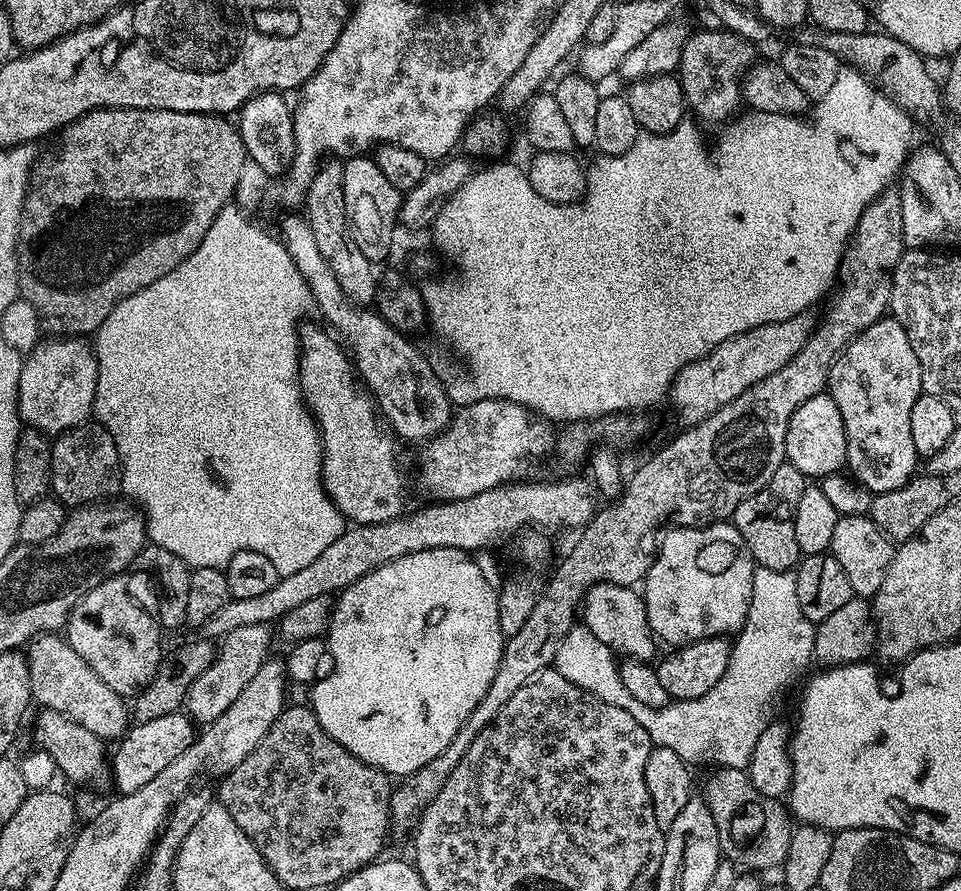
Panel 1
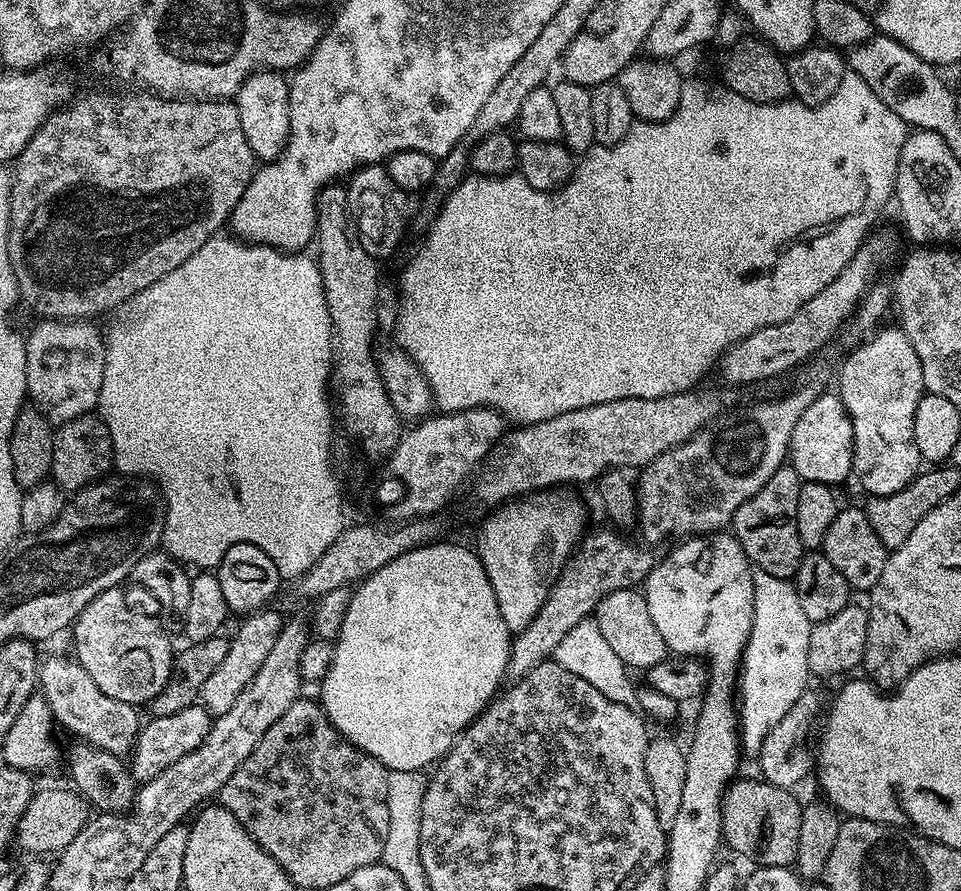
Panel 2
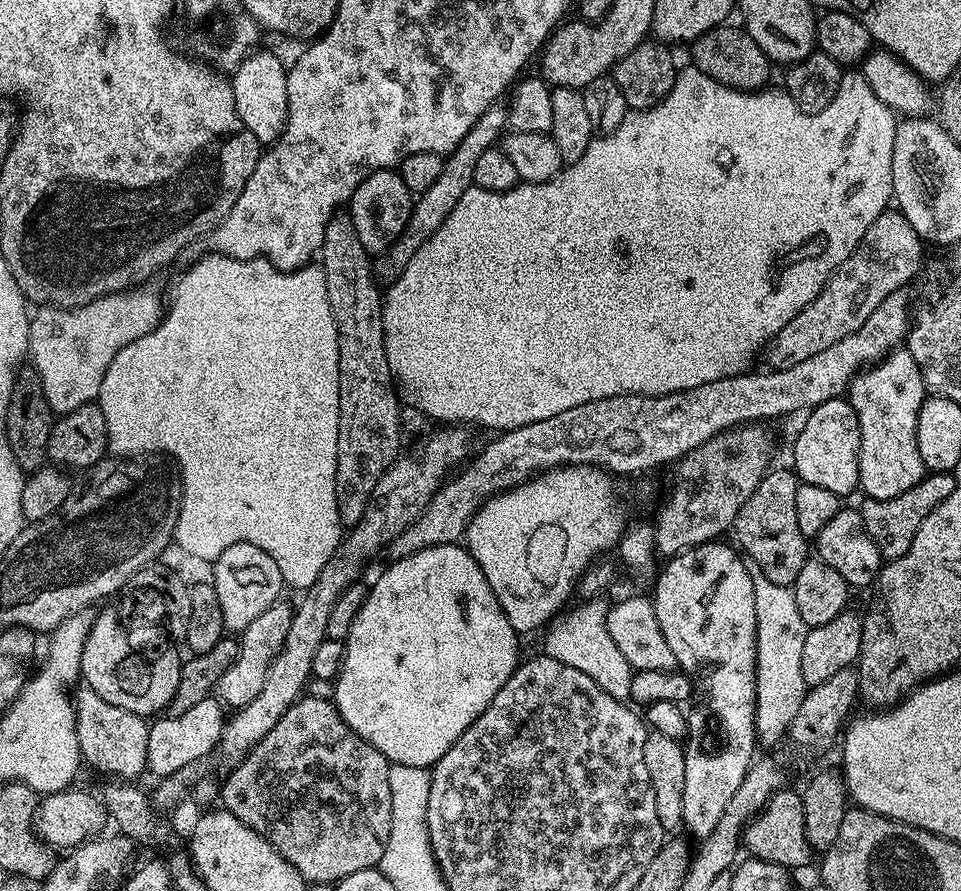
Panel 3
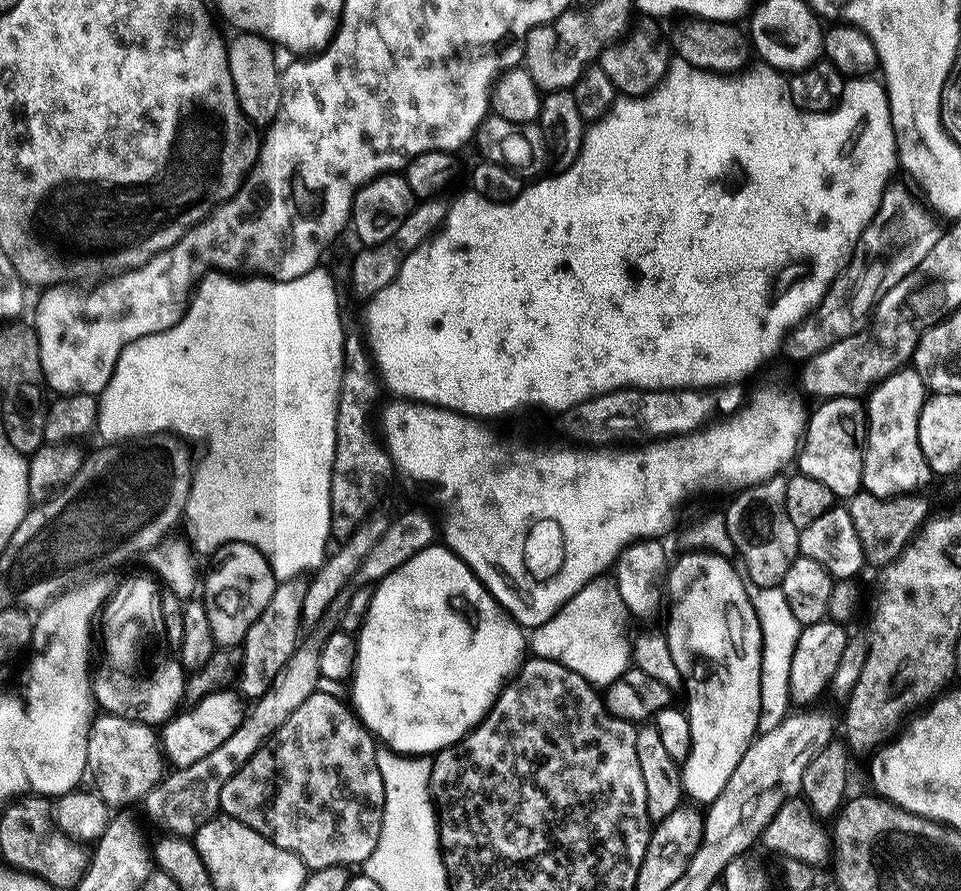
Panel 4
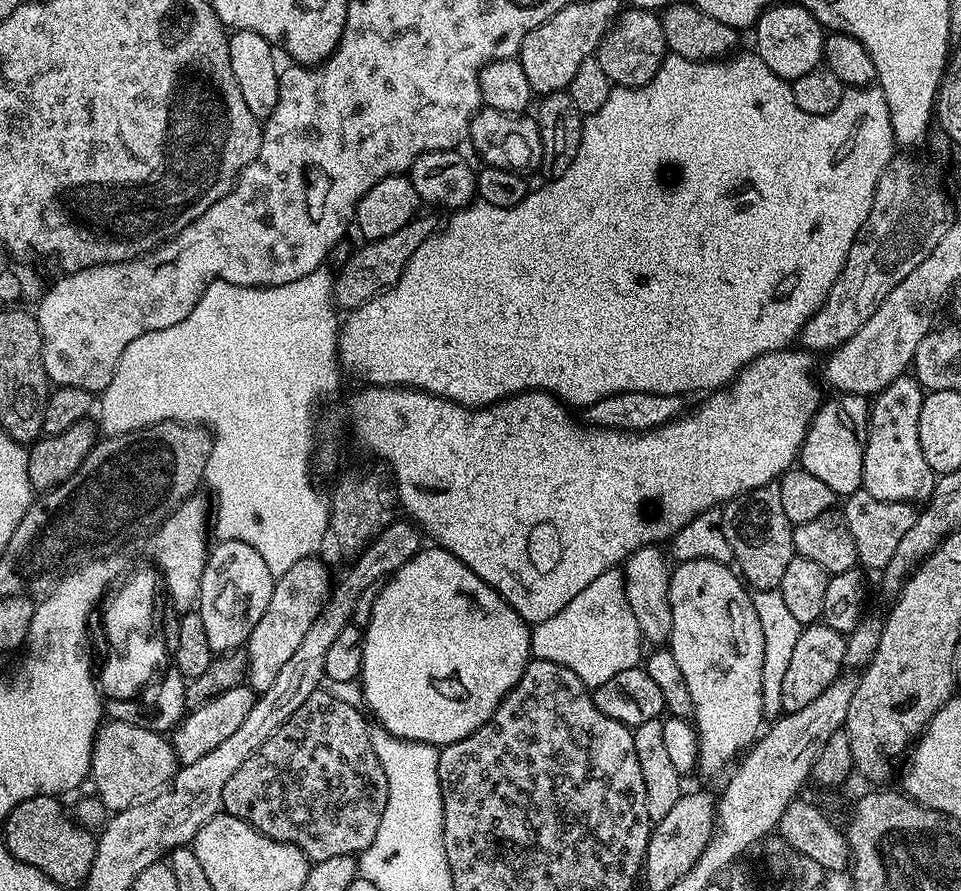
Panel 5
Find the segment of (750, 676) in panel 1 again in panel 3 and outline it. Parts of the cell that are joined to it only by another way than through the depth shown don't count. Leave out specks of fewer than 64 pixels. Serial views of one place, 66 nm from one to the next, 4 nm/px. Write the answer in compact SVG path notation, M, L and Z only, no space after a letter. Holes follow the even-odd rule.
M754 563L748 564L754 582L756 619L755 735L757 745L776 744L785 737L789 725L802 706L806 685L802 678L802 642L806 626L798 614L798 602L787 584L770 582Z

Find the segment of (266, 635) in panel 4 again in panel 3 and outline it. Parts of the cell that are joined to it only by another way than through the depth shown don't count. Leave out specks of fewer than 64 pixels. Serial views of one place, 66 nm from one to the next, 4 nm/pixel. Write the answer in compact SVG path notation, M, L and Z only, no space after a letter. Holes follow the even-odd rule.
M277 602L271 604L266 610L262 610L262 614L258 614L258 618L254 618L254 622L250 622L250 626L246 626L244 631L239 633L234 662L218 678L214 689L221 705L232 710L246 706L262 688L262 682L266 678L270 662L282 648L282 642L286 640L286 630L290 630L294 608L291 603L289 605L284 603Z

